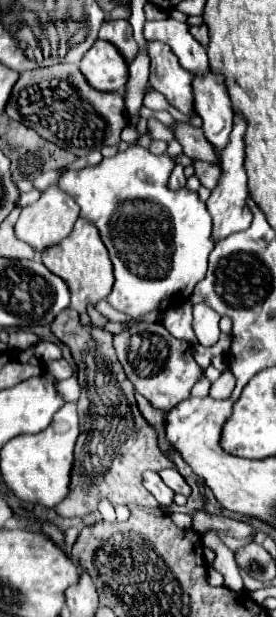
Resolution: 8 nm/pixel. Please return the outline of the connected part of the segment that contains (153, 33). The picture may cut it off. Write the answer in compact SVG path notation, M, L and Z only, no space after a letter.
M171 17L163 21L147 21L145 39L169 45L171 51L177 55L179 63L183 65L183 69L187 69L191 75L205 77L209 73L205 47L191 37L187 23L179 23Z

